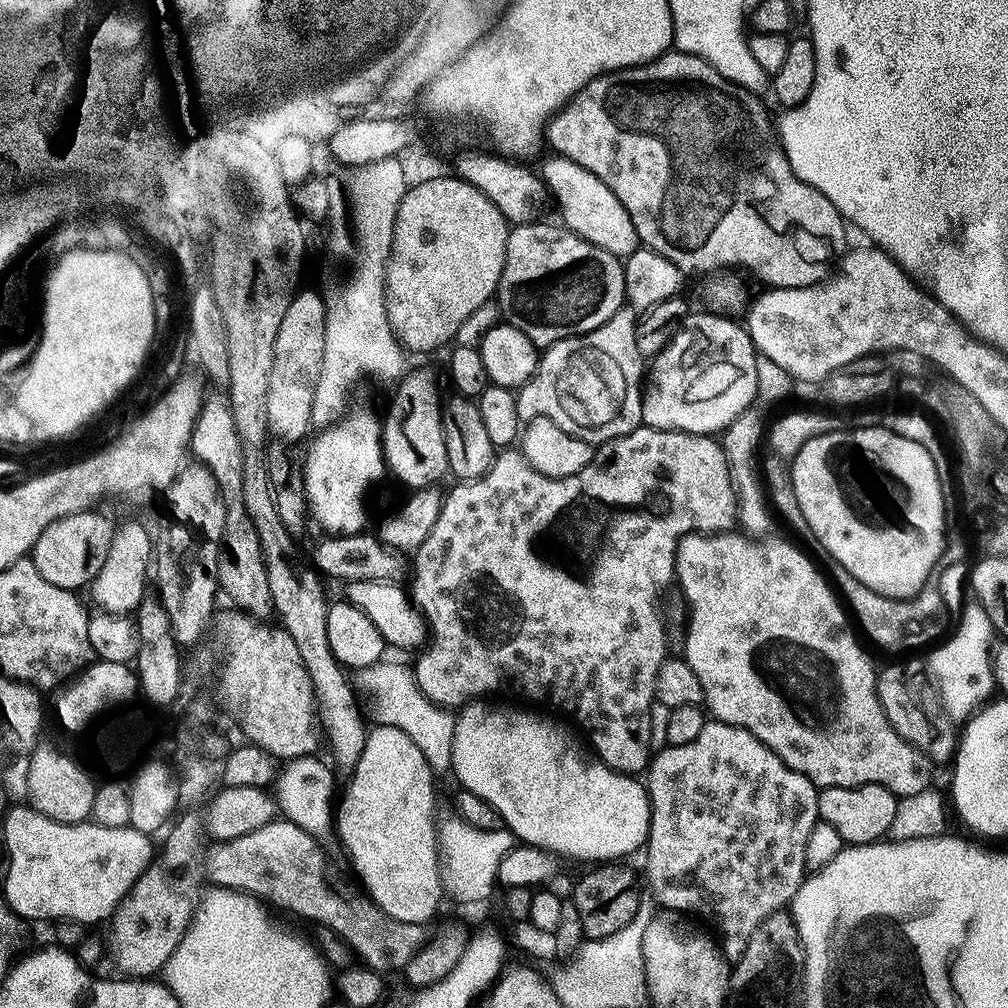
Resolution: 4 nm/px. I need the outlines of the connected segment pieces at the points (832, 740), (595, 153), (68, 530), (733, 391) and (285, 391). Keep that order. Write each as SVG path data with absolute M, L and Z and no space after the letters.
M736 530L719 534L691 532L690 535L682 537L676 547L675 579L678 584L680 580L681 586L684 587L684 596L688 599L688 633L684 636L682 656L688 661L690 670L694 670L702 686L703 703L707 711L711 715L713 712L716 715L713 717L721 724L733 724L754 734L754 738L758 738L767 748L774 750L774 754L778 754L778 758L782 758L786 766L805 776L811 784L816 785L817 789L857 788L863 784L877 784L886 786L898 798L918 794L919 791L927 789L933 783L931 782L933 765L919 750L910 746L910 742L902 739L894 730L894 726L890 726L877 697L877 667L863 646L856 641L857 633L850 623L849 613L842 607L832 585L825 580L823 572L807 551L799 552L794 545L787 544L784 540L768 539L753 538Z
M669 50L657 60L648 64L640 64L636 68L621 68L618 72L605 72L603 76L594 78L586 86L582 86L573 94L572 99L552 115L546 124L546 144L558 156L572 159L578 166L585 167L596 175L613 191L633 222L634 229L645 248L652 248L662 258L670 258L678 270L689 277L699 272L720 274L725 270L740 270L745 268L753 272L768 288L809 288L828 279L830 273L837 267L838 261L845 255L844 227L846 221L840 211L814 186L802 182L798 174L790 166L783 148L774 139L774 124L768 121L764 108L760 105L759 95L747 92L736 84L731 84L715 72L702 58L691 56L688 52Z
M94 510L76 512L63 516L51 523L39 535L38 542L32 548L30 558L38 567L38 572L46 582L51 582L60 589L79 591L80 587L91 585L101 572L110 548L115 525Z
M711 311L689 314L684 327L651 361L652 373L647 373L646 387L642 392L644 402L643 423L649 428L667 428L678 432L720 434L733 422L749 411L758 399L758 370L756 369L756 347L748 337L747 327L735 324L735 319Z
M319 291L300 292L289 299L278 338L274 338L274 370L270 370L270 390L267 391L268 431L277 441L300 440L313 427L311 410L318 378L322 374L326 326L324 299Z

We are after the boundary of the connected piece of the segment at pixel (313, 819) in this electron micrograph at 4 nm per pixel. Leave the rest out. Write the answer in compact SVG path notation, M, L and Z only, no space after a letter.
M319 755L299 756L287 761L279 769L274 781L274 795L283 819L294 822L294 826L302 826L306 834L310 834L319 842L329 857L341 855L342 845L334 831L334 800L332 790L338 785L333 769L320 761Z

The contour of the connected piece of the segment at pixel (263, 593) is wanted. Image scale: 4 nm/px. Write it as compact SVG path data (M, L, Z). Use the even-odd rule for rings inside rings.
M209 395L202 405L189 447L191 455L214 474L223 499L224 524L216 571L217 587L239 611L247 612L253 619L266 620L274 611L267 580L266 556L261 550L258 532L244 506L243 452L227 399L213 395Z

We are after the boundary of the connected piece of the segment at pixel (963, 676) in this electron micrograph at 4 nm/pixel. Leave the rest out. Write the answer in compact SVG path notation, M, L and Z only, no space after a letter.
M969 602L960 616L960 625L957 626L956 633L950 636L943 641L944 648L931 649L932 657L927 657L926 663L933 680L936 681L940 700L944 703L944 711L953 721L964 722L993 695L992 688L994 692L990 655L994 633L990 618L986 618L986 610L982 610L975 602Z

